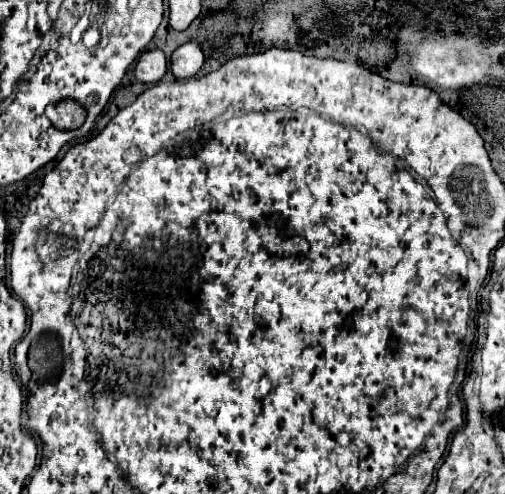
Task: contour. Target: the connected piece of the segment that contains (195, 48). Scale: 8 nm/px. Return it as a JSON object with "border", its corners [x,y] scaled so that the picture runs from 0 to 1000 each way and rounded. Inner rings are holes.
{"border":[[[372,83],[341,107],[337,123],[341,123],[345,156],[349,160],[368,160],[368,156],[388,152],[396,144],[396,136],[404,132],[404,103],[392,87]]]}

